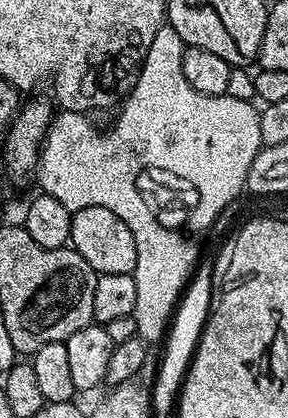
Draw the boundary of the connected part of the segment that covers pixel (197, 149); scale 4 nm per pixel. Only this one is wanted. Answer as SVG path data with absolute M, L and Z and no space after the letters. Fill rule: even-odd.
M164 24L157 31L157 36L153 38L153 43L149 43L149 51L143 57L141 64L138 66L139 78L135 81L135 86L126 94L128 103L125 112L123 112L123 121L118 128L110 132L109 135L100 136L96 132L92 132L92 126L83 118L82 113L60 112L58 116L51 122L51 128L47 130L47 137L43 140L43 148L39 154L39 167L37 170L37 178L39 177L39 189L48 193L53 199L57 199L57 203L65 203L65 207L72 211L76 209L84 209L85 207L109 207L113 211L113 215L117 215L117 219L121 219L125 223L125 227L129 227L129 231L133 231L133 239L137 243L137 263L135 264L134 278L137 283L137 307L134 311L135 331L138 336L142 337L148 343L154 341L162 342L169 332L169 326L173 320L177 308L177 298L180 296L181 290L185 285L185 276L179 268L182 267L183 261L179 257L195 257L200 256L199 253L199 236L203 232L210 230L215 220L221 215L222 211L231 201L236 200L240 196L239 192L244 192L247 176L249 175L249 167L253 163L253 159L259 153L263 140L261 139L261 123L259 122L260 110L254 109L256 106L250 101L242 101L241 99L233 99L229 96L210 97L209 95L201 95L197 91L193 91L193 87L189 87L189 79L185 79L183 74L183 50L185 46L182 39L177 35L177 31L173 31L173 27ZM143 165L163 165L163 169L175 169L175 173L179 173L179 177L187 177L187 181L191 181L191 185L195 185L195 189L199 189L199 205L195 205L195 209L191 209L191 229L187 229L187 233L167 233L167 229L155 229L155 217L151 217L151 213L147 213L147 205L143 205L143 201L139 201L139 197L135 197L135 173L139 173L139 169L143 169ZM155 241L159 241L159 253L163 258L158 261L155 257L147 257L147 253L151 253L155 249Z

